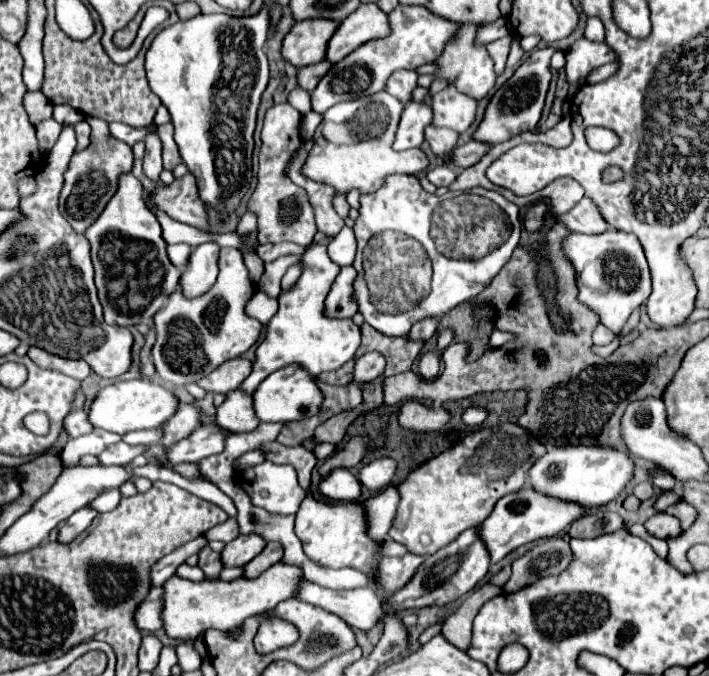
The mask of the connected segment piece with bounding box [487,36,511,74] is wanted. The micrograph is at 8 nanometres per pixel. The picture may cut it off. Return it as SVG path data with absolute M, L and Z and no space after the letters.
M505 36L501 40L495 40L491 44L487 44L487 50L491 54L491 58L495 60L495 72L503 74L505 70L505 62L507 62L507 54L509 54L509 44L511 44L511 36Z

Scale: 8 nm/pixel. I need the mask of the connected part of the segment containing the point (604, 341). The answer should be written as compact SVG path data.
M599 324L592 333L593 344L598 346L605 346L614 340L614 333L607 327Z

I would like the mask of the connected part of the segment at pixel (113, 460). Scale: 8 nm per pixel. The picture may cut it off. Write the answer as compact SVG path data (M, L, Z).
M117 442L113 446L109 446L105 452L99 454L99 460L103 466L123 466L123 464L129 464L135 456L141 456L145 454L145 448L149 446L129 446L125 442Z

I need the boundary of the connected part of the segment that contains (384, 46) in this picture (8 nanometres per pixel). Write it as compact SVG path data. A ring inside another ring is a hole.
M397 6L389 12L391 32L383 40L371 40L369 44L361 44L361 48L353 50L341 62L337 62L319 82L319 86L311 92L311 108L319 114L325 114L327 108L337 102L355 100L361 96L371 96L383 90L387 78L395 70L415 70L417 66L435 62L443 52L449 38L453 38L459 24L433 16L427 8L421 6Z

